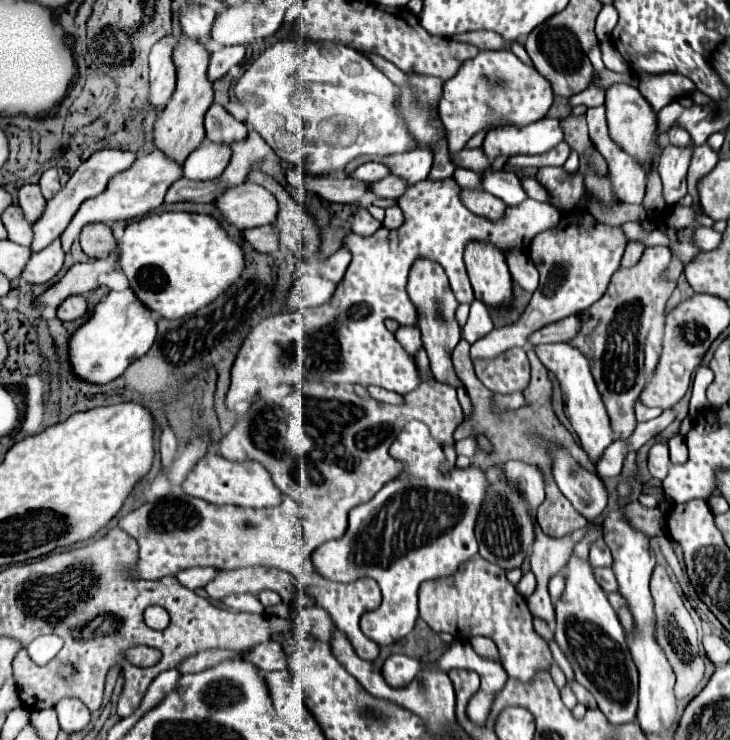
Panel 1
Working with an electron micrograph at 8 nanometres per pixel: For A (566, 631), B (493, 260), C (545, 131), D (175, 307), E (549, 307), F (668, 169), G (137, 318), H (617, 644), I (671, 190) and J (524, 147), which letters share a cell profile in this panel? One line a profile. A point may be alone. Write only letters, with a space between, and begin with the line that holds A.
A H
B
C J
D
E
F I
G

